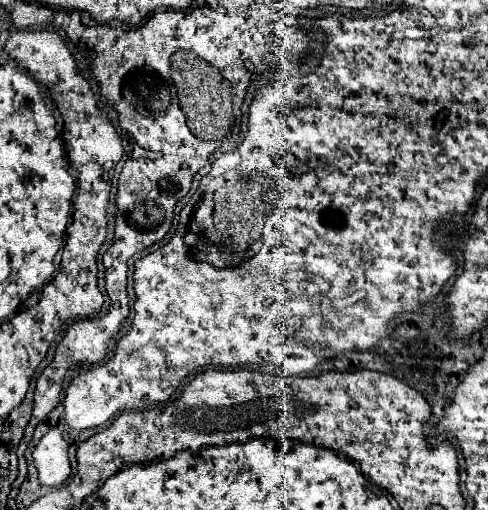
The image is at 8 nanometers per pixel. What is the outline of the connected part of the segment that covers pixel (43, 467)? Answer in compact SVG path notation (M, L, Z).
M57 427L49 429L33 449L33 461L39 475L39 483L47 487L59 487L71 473L67 457L67 441Z

